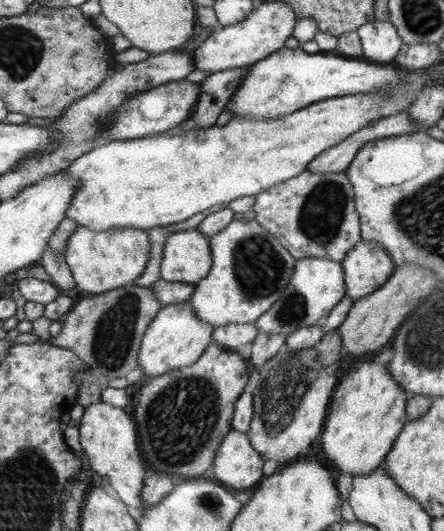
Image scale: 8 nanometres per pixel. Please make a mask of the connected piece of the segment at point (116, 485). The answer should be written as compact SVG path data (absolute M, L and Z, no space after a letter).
M100 401L85 407L78 430L80 445L90 467L110 484L125 504L136 509L146 508L141 499L141 491L148 469L146 469L146 461L142 459L138 432L132 416L124 408Z

